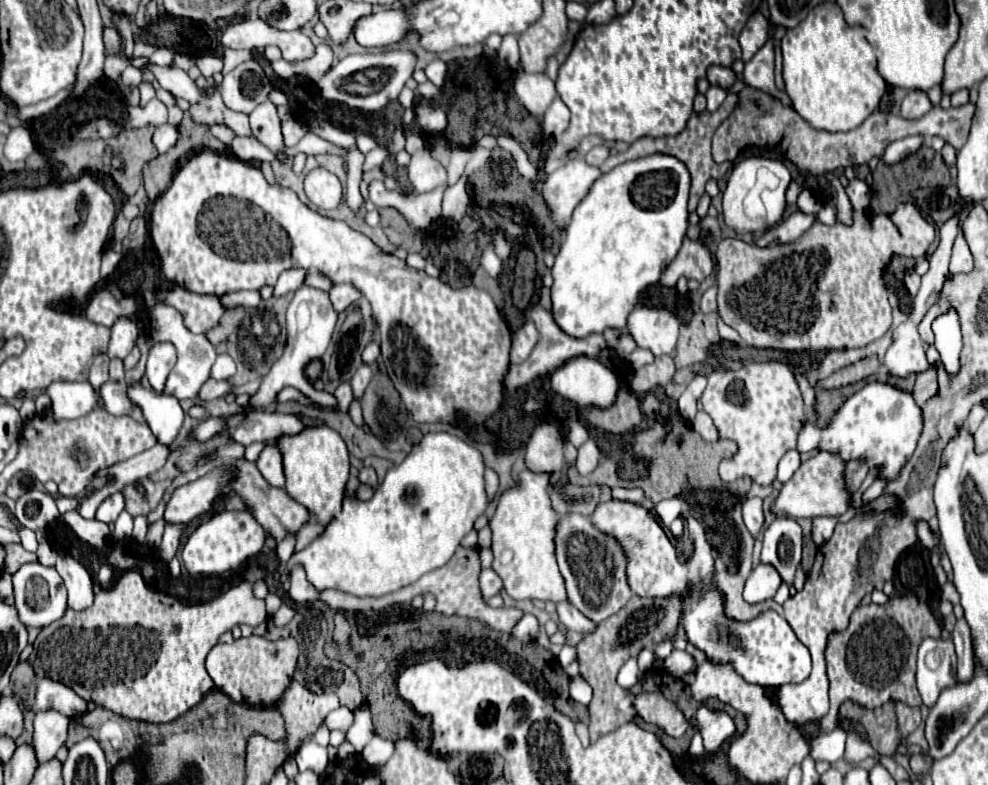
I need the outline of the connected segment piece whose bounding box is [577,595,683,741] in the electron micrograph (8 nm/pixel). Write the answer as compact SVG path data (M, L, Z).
M633 595L619 613L611 615L603 623L599 623L597 631L587 635L577 645L577 659L579 659L581 675L583 675L583 679L587 679L591 683L591 687L595 691L595 697L589 705L591 741L597 741L605 733L617 729L619 725L623 725L635 717L633 695L615 683L617 665L621 665L621 661L625 661L629 657L635 657L643 647L649 647L649 643L653 647L655 643L659 643L661 639L671 635L679 627L681 613L683 613L683 599L679 599L679 595L671 595L671 599L647 599L647 597Z

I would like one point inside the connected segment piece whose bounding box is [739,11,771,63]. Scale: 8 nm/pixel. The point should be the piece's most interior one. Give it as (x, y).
(756, 33)

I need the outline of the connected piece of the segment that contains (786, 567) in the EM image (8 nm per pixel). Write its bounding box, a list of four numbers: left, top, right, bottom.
[761,519,801,587]

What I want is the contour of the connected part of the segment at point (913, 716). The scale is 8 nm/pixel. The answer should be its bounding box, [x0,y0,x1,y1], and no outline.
[895,703,921,737]

